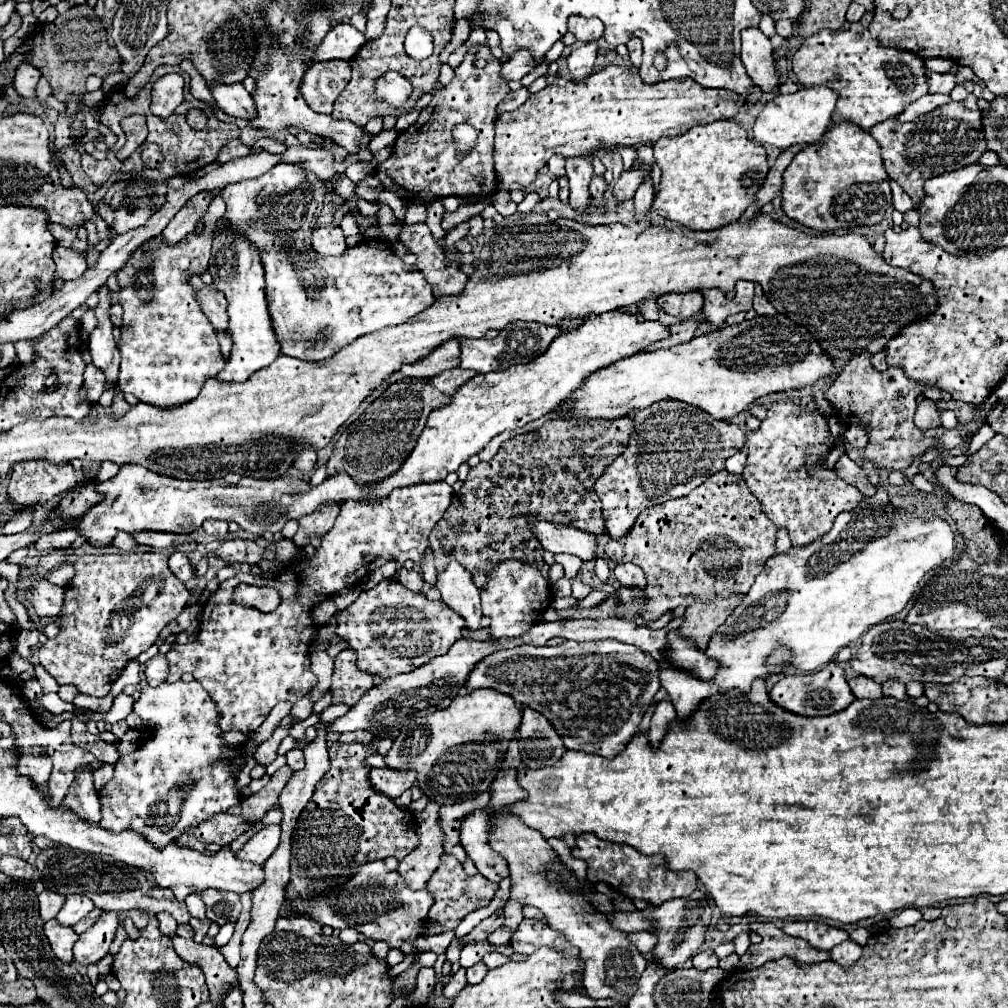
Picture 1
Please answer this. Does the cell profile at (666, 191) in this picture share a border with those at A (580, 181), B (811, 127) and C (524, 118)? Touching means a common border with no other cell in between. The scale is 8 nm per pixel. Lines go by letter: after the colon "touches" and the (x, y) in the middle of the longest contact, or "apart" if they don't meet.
A: apart
B: touches (755, 141)
C: touches (692, 126)

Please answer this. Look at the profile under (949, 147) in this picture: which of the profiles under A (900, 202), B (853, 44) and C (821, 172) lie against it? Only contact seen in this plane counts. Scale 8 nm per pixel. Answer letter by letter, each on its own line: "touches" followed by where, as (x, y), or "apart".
A: touches (904, 191)
B: touches (880, 122)
C: touches (880, 153)

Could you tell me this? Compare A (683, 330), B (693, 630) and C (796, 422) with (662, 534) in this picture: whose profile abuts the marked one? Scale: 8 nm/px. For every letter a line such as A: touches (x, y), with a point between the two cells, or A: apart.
A: apart
B: touches (714, 598)
C: touches (758, 500)

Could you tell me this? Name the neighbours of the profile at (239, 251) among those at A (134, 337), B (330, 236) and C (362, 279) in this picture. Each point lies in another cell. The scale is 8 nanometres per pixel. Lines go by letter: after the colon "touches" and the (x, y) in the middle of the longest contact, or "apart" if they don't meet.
A: touches (210, 251)
B: apart
C: touches (264, 280)

